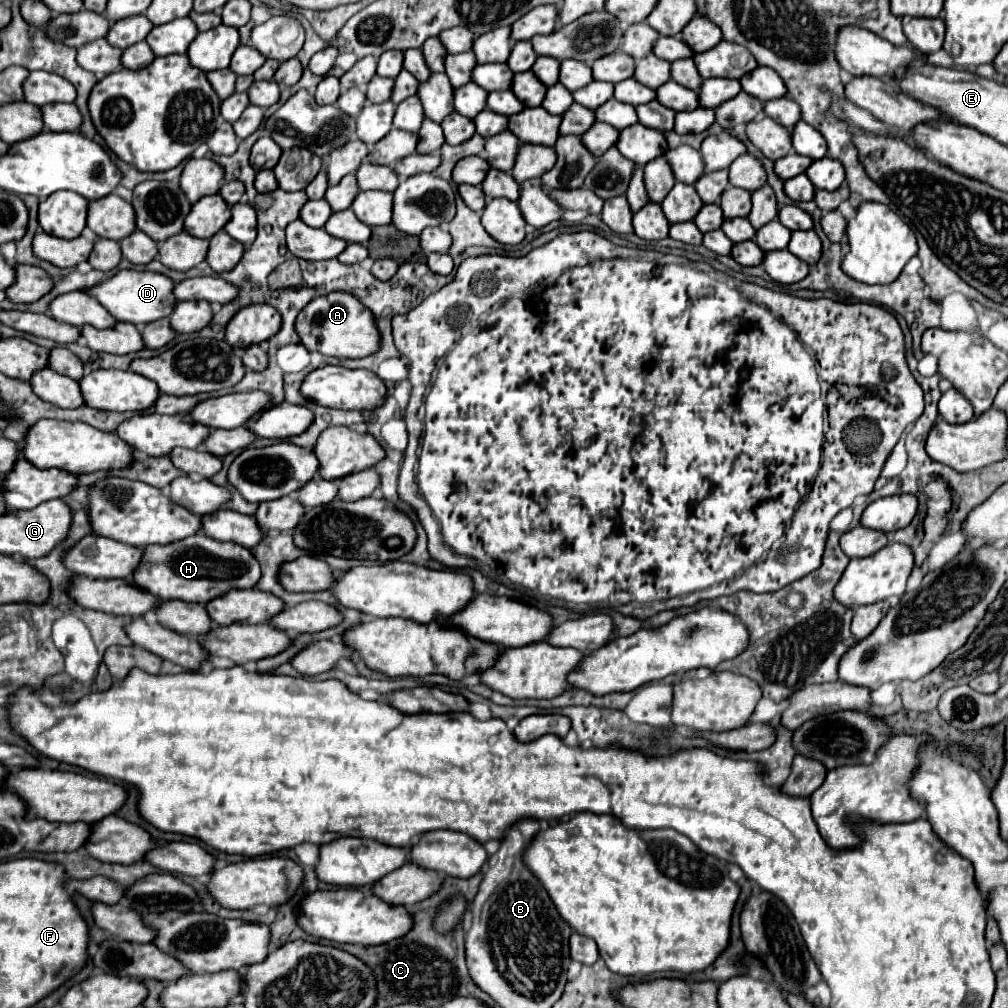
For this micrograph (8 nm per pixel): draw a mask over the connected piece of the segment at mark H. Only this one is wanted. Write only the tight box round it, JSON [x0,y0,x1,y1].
[133,533,261,603]

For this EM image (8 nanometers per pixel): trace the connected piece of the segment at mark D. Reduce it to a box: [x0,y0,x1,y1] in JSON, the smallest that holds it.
[93,269,177,327]

